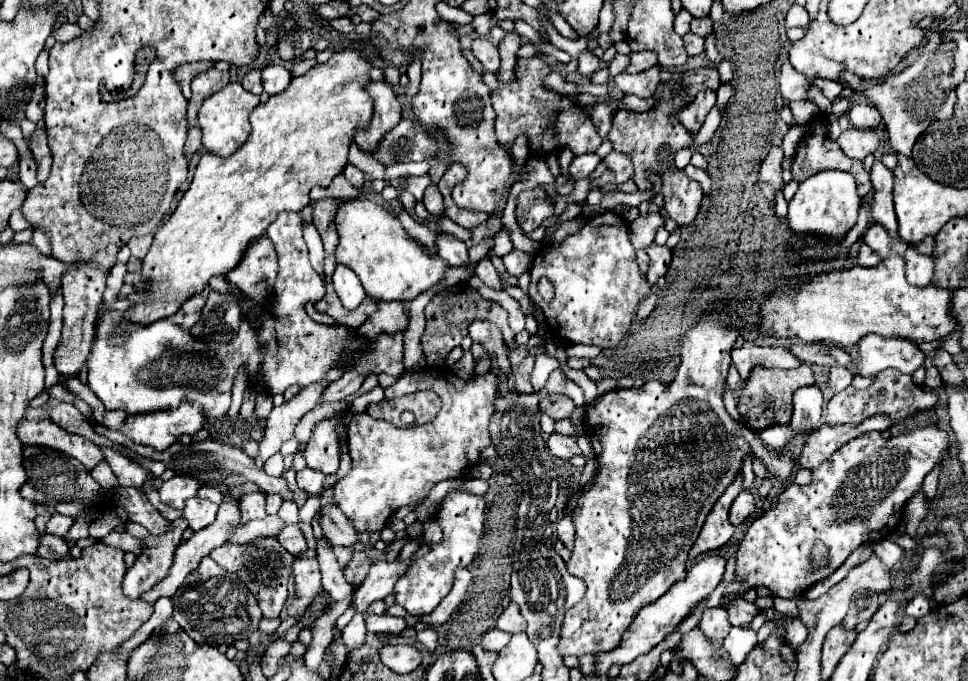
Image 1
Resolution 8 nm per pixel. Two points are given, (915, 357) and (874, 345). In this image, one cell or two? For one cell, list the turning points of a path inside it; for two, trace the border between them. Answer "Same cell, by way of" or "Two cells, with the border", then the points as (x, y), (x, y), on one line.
Same cell, by way of (904, 367), (870, 348)

